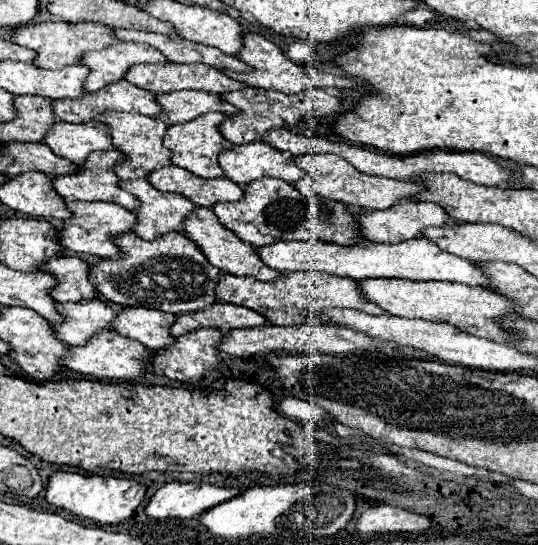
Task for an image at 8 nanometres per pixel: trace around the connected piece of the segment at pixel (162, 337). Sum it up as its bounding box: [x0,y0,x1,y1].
[114,308,176,350]

